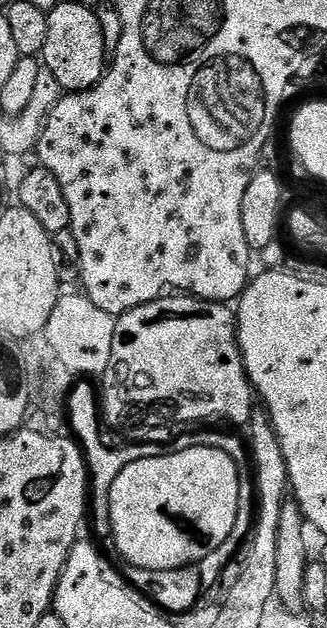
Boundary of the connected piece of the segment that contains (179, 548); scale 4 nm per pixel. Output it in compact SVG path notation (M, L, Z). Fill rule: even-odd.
M188 447L188 451L163 451L155 457L136 459L132 463L128 463L128 467L124 467L124 471L120 471L120 475L116 475L116 483L112 483L110 492L112 542L114 541L115 547L118 548L119 555L127 561L127 566L136 569L172 571L182 569L186 565L197 566L204 559L208 559L208 555L212 555L212 551L216 551L216 547L220 547L220 543L224 543L224 539L228 539L232 535L232 531L236 527L239 507L240 475L236 475L236 463L232 463L232 459L224 451L216 451L216 447Z

